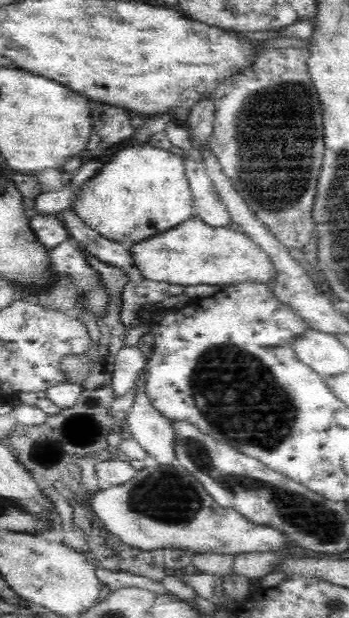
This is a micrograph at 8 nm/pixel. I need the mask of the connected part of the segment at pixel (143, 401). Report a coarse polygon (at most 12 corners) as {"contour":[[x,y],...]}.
{"contour":[[143,376],[125,428],[154,463],[174,464],[178,432],[151,407]]}

